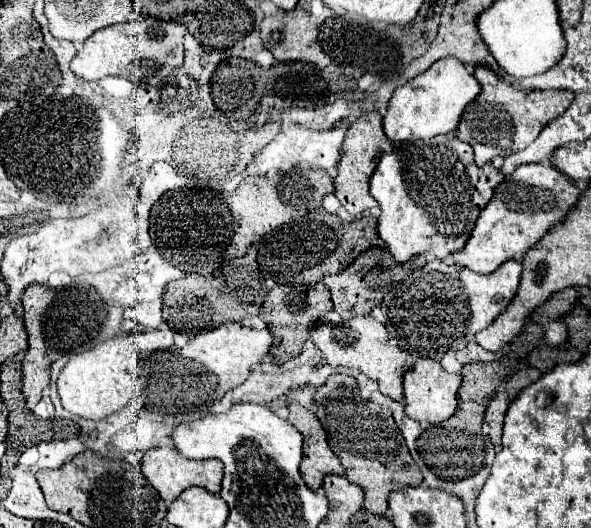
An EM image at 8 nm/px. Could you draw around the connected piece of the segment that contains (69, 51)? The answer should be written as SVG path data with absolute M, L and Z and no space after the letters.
M52 35L52 39L50 39L50 49L56 53L56 59L58 59L58 63L60 63L60 71L62 71L64 75L72 73L70 61L72 61L74 55L76 55L76 45L74 45L72 41L66 41L66 39L54 39L54 35Z

